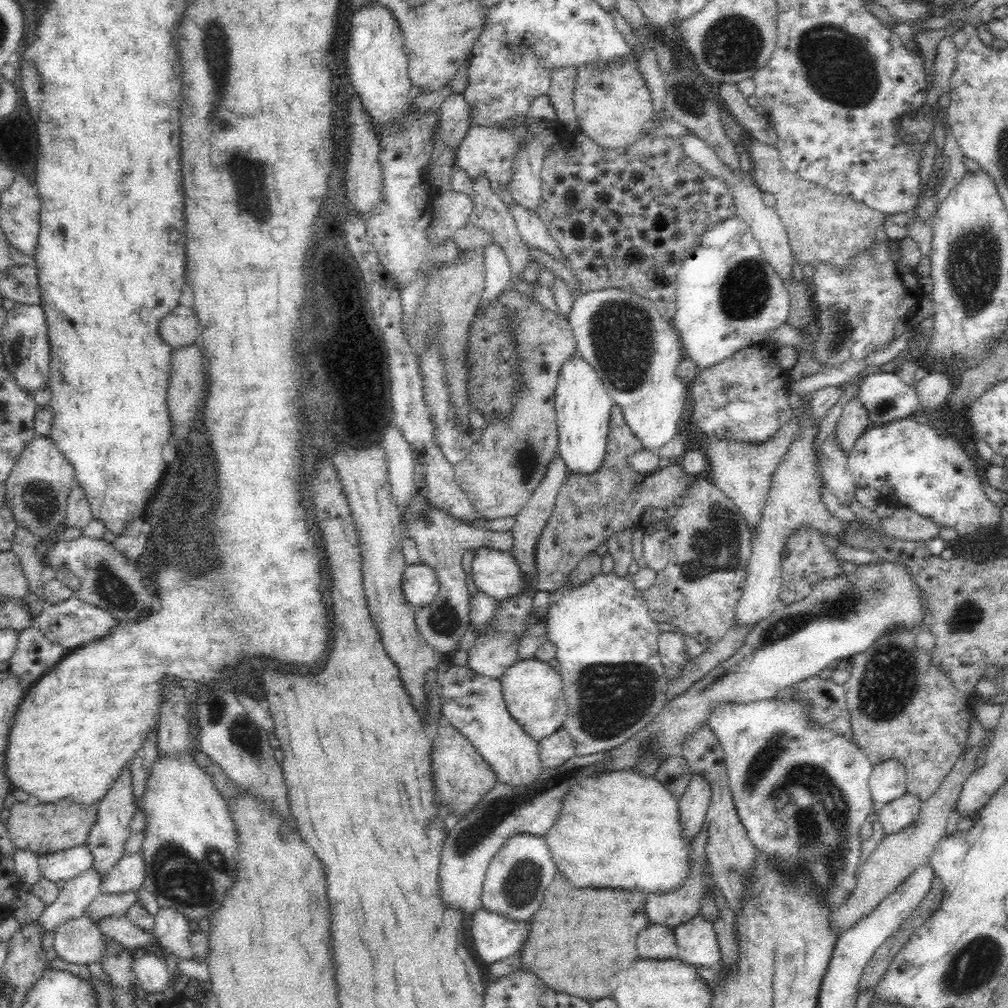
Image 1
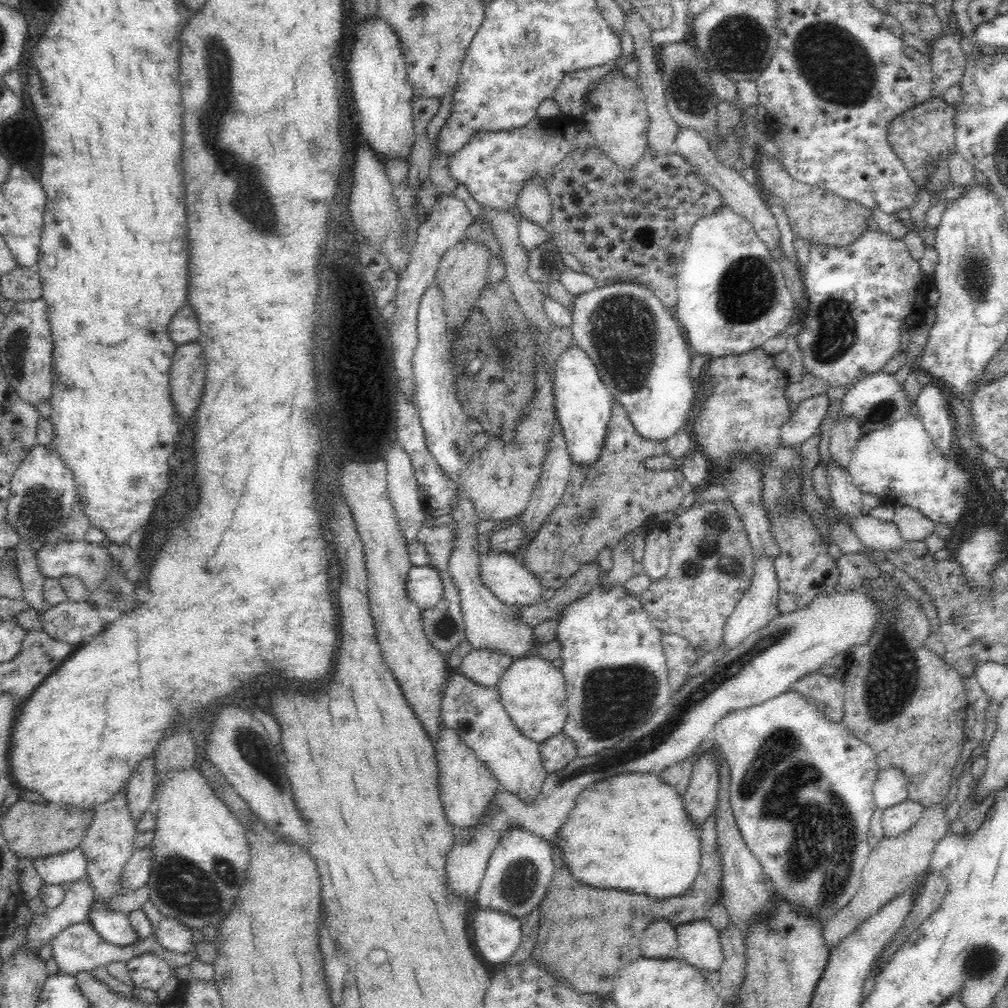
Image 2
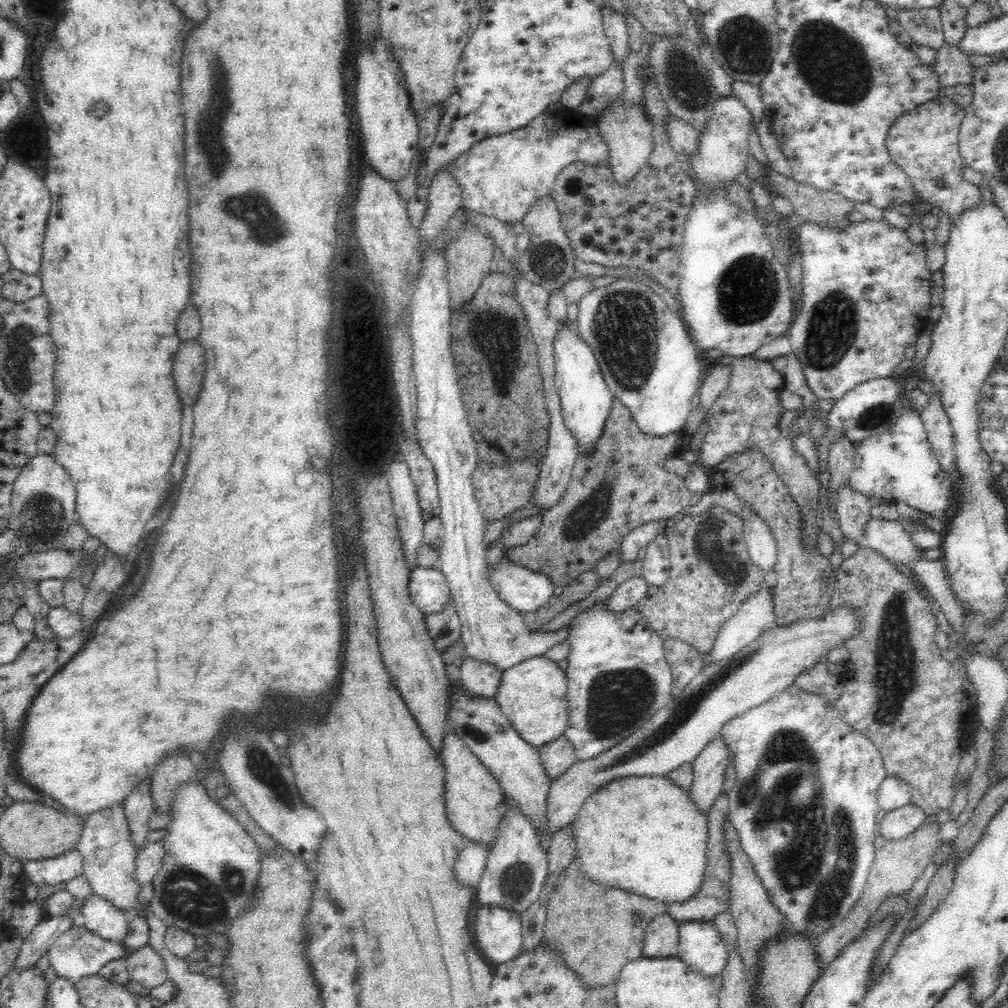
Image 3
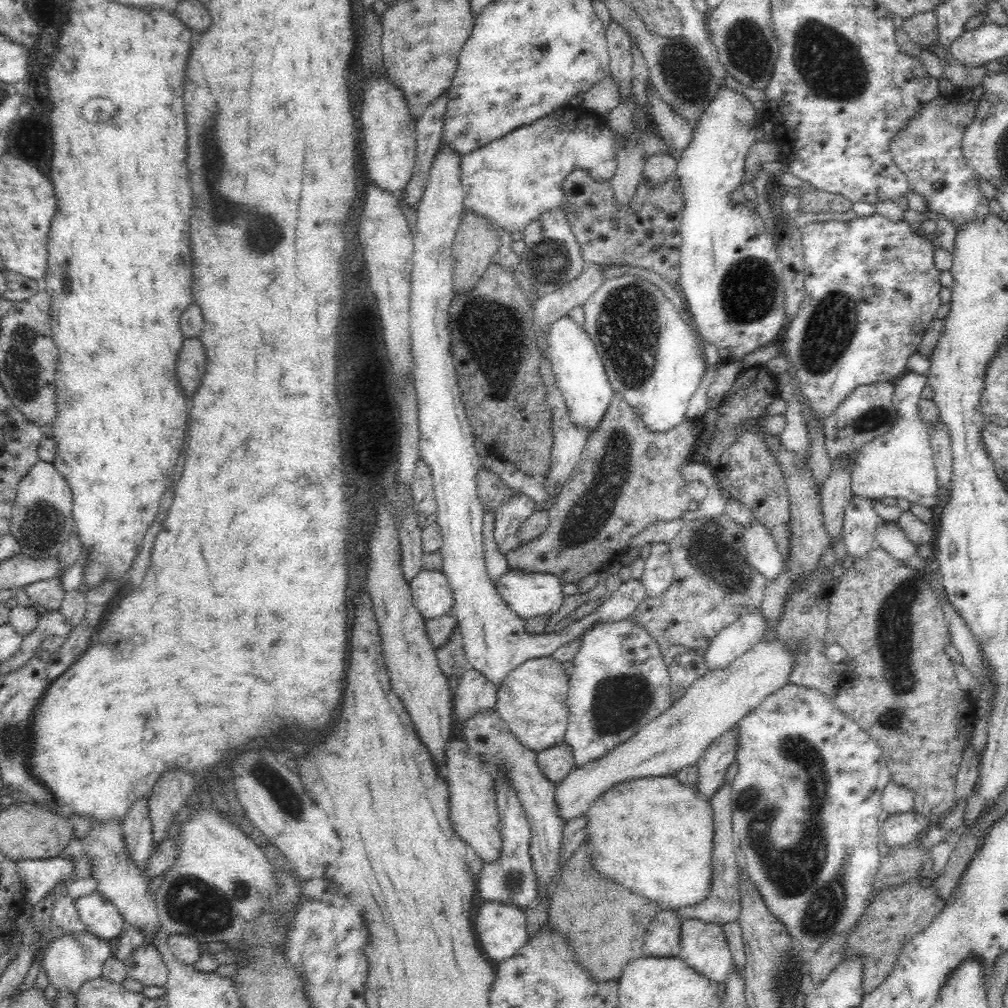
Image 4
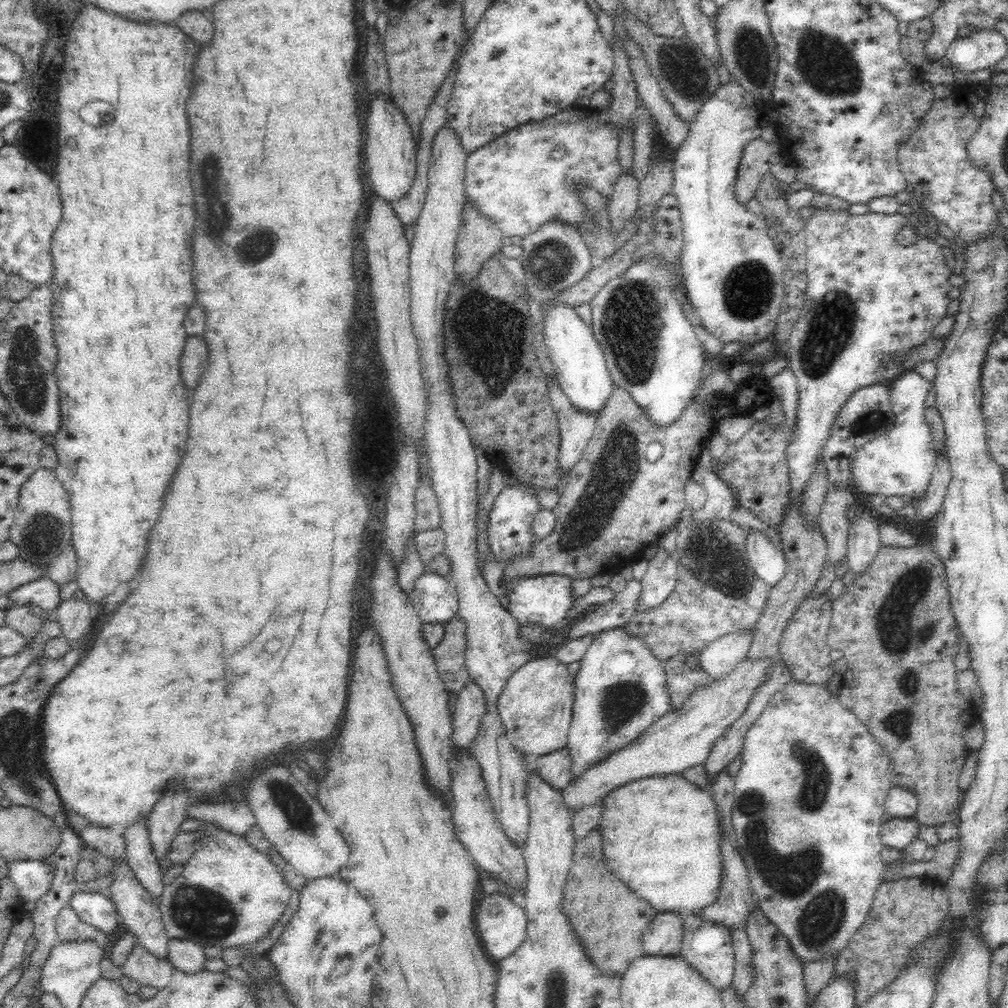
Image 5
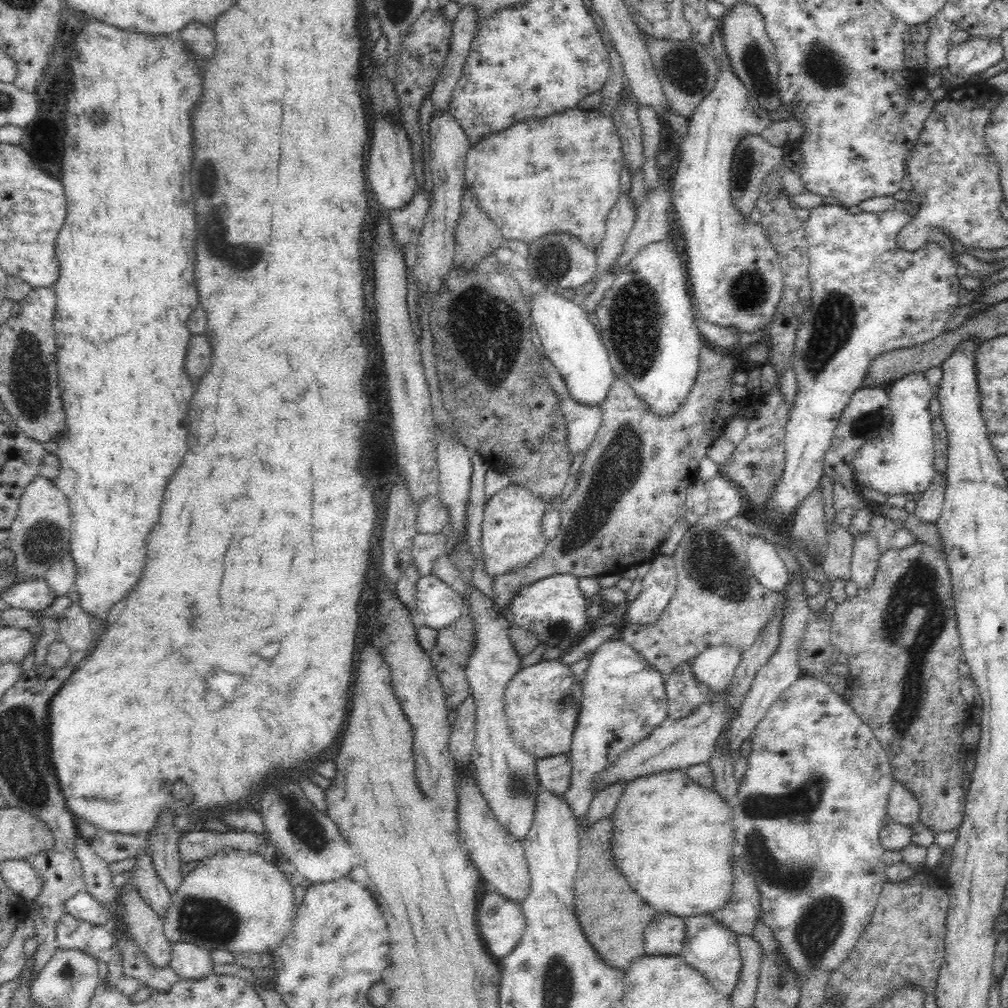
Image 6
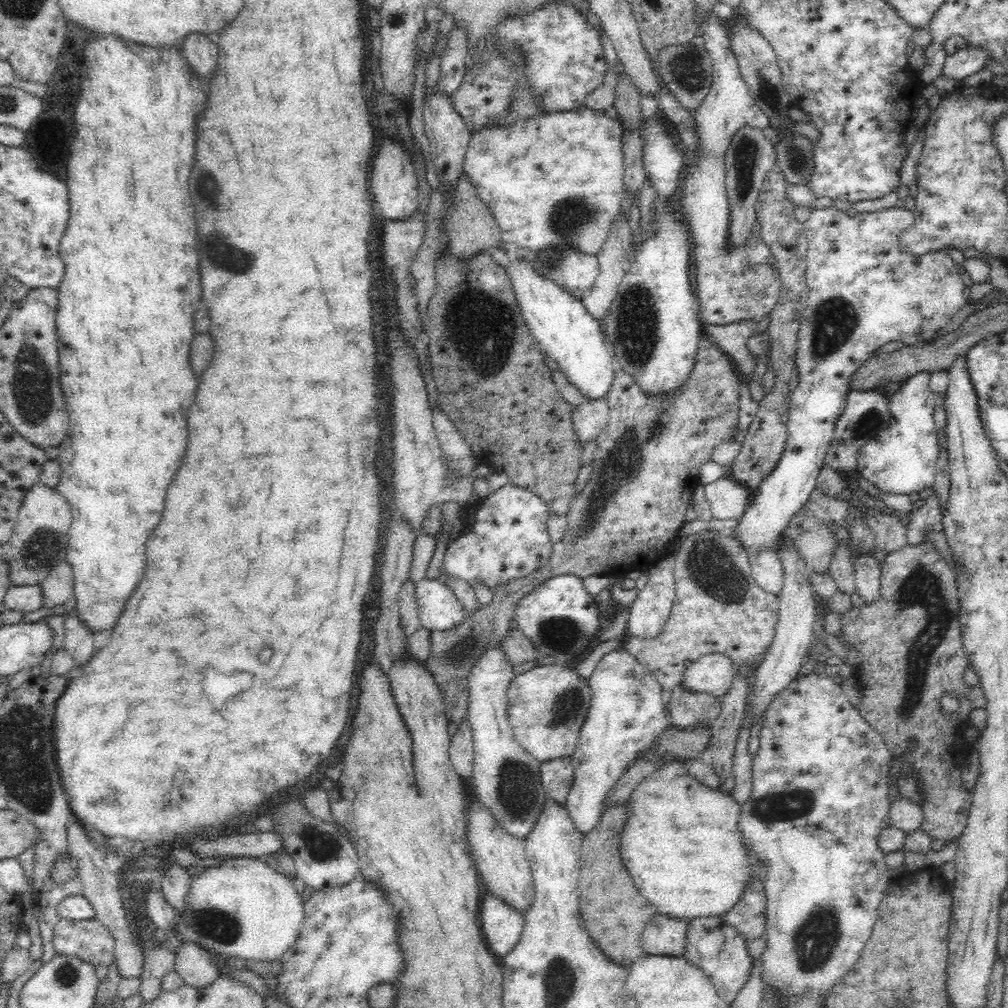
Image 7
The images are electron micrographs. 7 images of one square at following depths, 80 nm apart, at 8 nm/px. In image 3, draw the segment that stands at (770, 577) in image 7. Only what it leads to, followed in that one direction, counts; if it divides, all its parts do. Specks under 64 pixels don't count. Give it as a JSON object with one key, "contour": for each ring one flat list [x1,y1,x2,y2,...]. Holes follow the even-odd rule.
{"contour":[[747,504,743,508,741,520,747,552,752,563,760,567,764,574,772,572,776,566,777,545,770,528]]}

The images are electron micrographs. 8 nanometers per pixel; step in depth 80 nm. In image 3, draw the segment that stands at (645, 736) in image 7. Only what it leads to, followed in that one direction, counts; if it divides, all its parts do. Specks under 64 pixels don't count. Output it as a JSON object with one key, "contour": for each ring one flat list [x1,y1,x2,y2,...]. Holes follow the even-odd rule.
{"contour":[[600,601,595,607,586,609,578,616,572,619,569,625,567,642,570,643,571,649,570,656,568,656,568,668,565,668,567,676,567,711,568,720,567,727,563,737,568,739,568,742,572,744,575,750,576,760,583,761,588,759,594,759,601,752,607,751,615,744,618,744,621,740,624,740,627,736,630,736,633,732,636,732,639,728,644,726,647,720,650,720,661,708,664,708,671,702,673,697,671,696,672,690,672,675,671,668,666,663,665,651,663,648,663,642,660,636,656,634,656,631,652,630,652,627,648,626,648,621,644,620,644,617,636,611,635,607,625,610,621,613,610,613,606,611,606,602]]}

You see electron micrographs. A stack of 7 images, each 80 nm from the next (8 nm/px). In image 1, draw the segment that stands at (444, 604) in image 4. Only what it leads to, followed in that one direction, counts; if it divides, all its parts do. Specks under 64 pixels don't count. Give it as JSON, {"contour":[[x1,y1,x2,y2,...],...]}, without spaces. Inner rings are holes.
{"contour":[[427,564,408,565,404,569,402,592,404,598,416,607,433,602,440,591,440,582,436,571]]}

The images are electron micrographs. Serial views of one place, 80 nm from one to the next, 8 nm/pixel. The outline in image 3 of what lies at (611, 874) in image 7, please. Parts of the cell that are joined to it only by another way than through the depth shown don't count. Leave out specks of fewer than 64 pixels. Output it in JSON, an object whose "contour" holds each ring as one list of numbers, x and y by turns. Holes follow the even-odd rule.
{"contour":[[574,858,562,871,556,890,550,894,543,940,560,952,566,964,588,988,615,986,614,980,624,964,643,956,644,930,650,921,664,912,664,904,622,888,606,888,584,876]]}

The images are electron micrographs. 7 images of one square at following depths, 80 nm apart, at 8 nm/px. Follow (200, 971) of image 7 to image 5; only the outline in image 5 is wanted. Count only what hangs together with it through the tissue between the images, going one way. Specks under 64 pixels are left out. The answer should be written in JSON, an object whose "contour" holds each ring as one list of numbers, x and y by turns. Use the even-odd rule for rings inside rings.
{"contour":[[170,939,168,961,173,969,194,974,205,970,206,954,204,947,192,940]]}

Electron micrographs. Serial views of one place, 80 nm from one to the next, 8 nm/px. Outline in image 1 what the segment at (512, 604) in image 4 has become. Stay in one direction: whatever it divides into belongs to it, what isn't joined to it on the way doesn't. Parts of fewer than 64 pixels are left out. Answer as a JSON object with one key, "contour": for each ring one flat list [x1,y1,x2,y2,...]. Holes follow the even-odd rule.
{"contour":[[480,548,472,562,472,580,496,601,517,597,528,590,526,575,508,551]]}

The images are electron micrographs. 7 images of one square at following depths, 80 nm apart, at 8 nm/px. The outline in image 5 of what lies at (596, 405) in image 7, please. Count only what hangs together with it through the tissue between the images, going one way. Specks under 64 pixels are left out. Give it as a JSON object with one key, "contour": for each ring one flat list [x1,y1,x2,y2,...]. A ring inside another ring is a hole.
{"contour":[[552,381,547,382,549,397,551,400,551,406,556,411,559,420,559,435,560,435,560,448,559,448,559,467,564,472,564,478,568,475,570,468,572,468,584,454,584,450,587,447,588,441,592,438,597,413,596,412,584,412,576,405,569,401,569,398,564,394,561,386]]}

